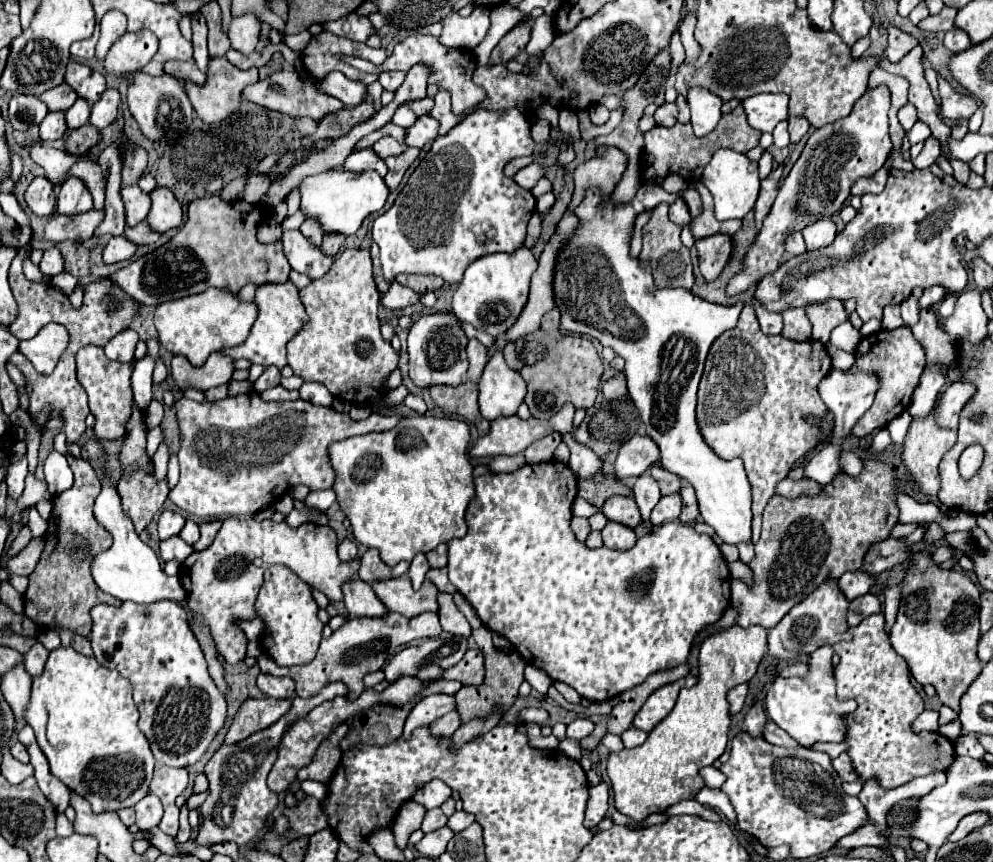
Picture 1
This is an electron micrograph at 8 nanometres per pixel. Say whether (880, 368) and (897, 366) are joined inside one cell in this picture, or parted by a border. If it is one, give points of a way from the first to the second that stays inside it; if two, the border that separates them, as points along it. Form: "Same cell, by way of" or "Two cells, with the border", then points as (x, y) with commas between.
Same cell, by way of (889, 366)

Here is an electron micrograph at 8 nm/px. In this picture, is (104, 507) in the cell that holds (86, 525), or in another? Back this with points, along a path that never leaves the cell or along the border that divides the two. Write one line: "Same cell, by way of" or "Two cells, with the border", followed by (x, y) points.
Two cells, with the border (101, 482), (99, 495), (95, 498), (94, 515), (111, 533), (112, 546), (109, 550), (96, 555), (95, 559), (92, 559), (91, 572), (95, 579)

